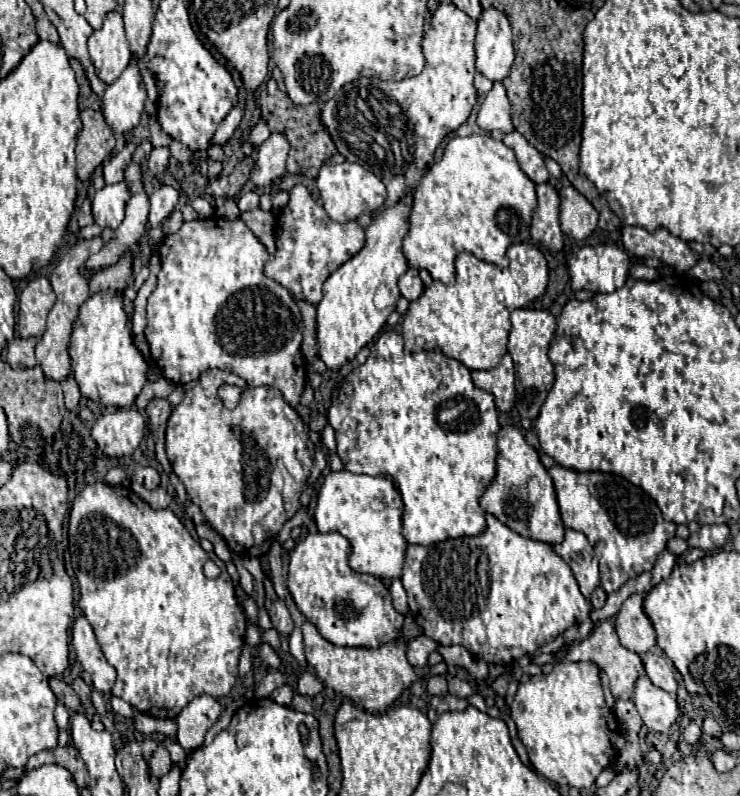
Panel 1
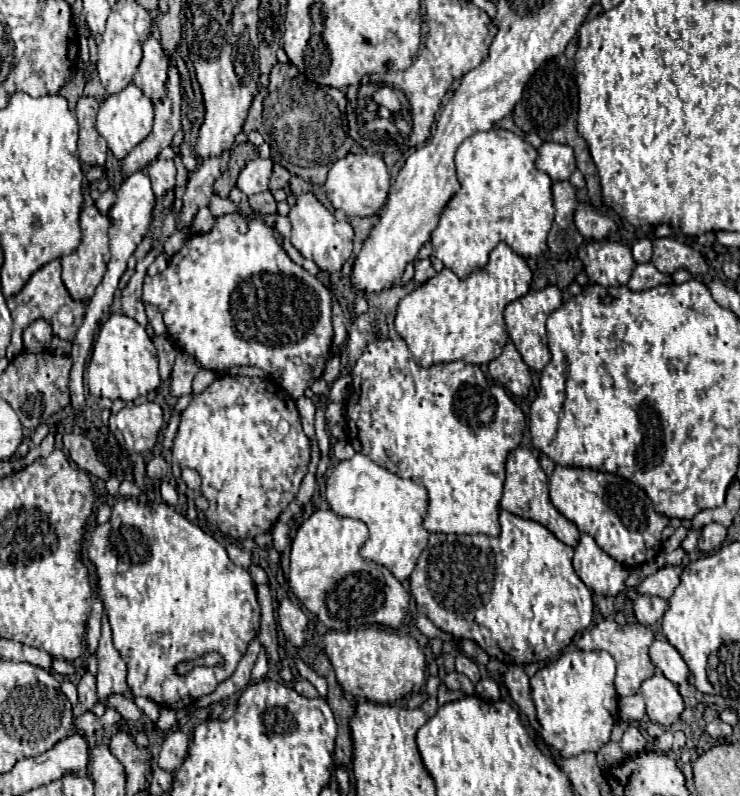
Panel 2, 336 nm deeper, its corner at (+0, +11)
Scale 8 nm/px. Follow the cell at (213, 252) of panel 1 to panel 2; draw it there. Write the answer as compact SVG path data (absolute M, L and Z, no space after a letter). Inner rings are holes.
M226 214L222 218L216 220L214 228L206 234L192 234L184 248L180 252L176 252L170 262L168 268L164 272L158 272L156 276L148 276L144 278L144 292L142 292L142 300L144 304L154 304L160 308L162 316L164 316L164 324L170 332L170 336L174 338L176 346L184 352L188 352L190 356L194 356L202 368L208 368L212 372L228 372L232 366L258 366L270 374L276 374L280 378L280 386L296 400L300 396L304 396L304 390L310 388L324 372L326 360L330 356L330 344L332 344L332 306L330 306L330 298L328 298L328 290L326 286L312 276L310 272L306 272L302 266L294 264L290 260L290 256L284 252L284 248L276 242L272 228L262 222L262 220L246 220L240 214Z

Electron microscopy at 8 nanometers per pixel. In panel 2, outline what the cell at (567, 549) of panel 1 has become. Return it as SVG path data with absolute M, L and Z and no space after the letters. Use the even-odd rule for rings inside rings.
M582 534L578 546L574 548L574 570L594 594L602 596L622 594L630 576L630 568L624 568L610 558L588 534Z

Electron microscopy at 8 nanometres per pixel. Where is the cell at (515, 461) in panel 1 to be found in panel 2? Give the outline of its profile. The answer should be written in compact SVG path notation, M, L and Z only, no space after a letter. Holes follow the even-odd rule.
M516 448L508 454L508 462L506 462L506 482L504 482L504 496L500 500L500 506L516 516L540 522L542 526L546 526L560 542L568 544L568 546L576 546L580 532L576 528L576 524L572 524L570 520L566 520L550 502L548 496L548 480L544 470L540 468L538 460L532 456L532 452L528 448Z

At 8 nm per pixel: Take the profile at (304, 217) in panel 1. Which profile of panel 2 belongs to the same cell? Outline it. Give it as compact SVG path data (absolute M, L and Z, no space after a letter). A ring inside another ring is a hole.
M302 194L298 196L296 206L290 208L288 214L290 222L292 222L292 246L308 260L314 260L324 272L332 274L332 272L340 272L342 264L352 256L352 226L346 220L338 220L332 212L328 212L314 194Z

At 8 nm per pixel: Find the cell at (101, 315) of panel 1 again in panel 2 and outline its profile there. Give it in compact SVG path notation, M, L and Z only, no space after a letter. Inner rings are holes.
M112 314L100 328L94 344L92 358L88 362L88 388L94 396L106 396L110 400L122 398L124 402L146 396L162 384L158 374L156 348L142 324L124 314Z

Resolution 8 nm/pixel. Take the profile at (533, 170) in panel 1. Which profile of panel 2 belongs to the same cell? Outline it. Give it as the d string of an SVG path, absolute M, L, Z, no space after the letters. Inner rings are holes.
M544 142L538 148L536 168L540 172L546 172L552 180L568 180L572 176L572 172L576 170L574 152L566 144Z

